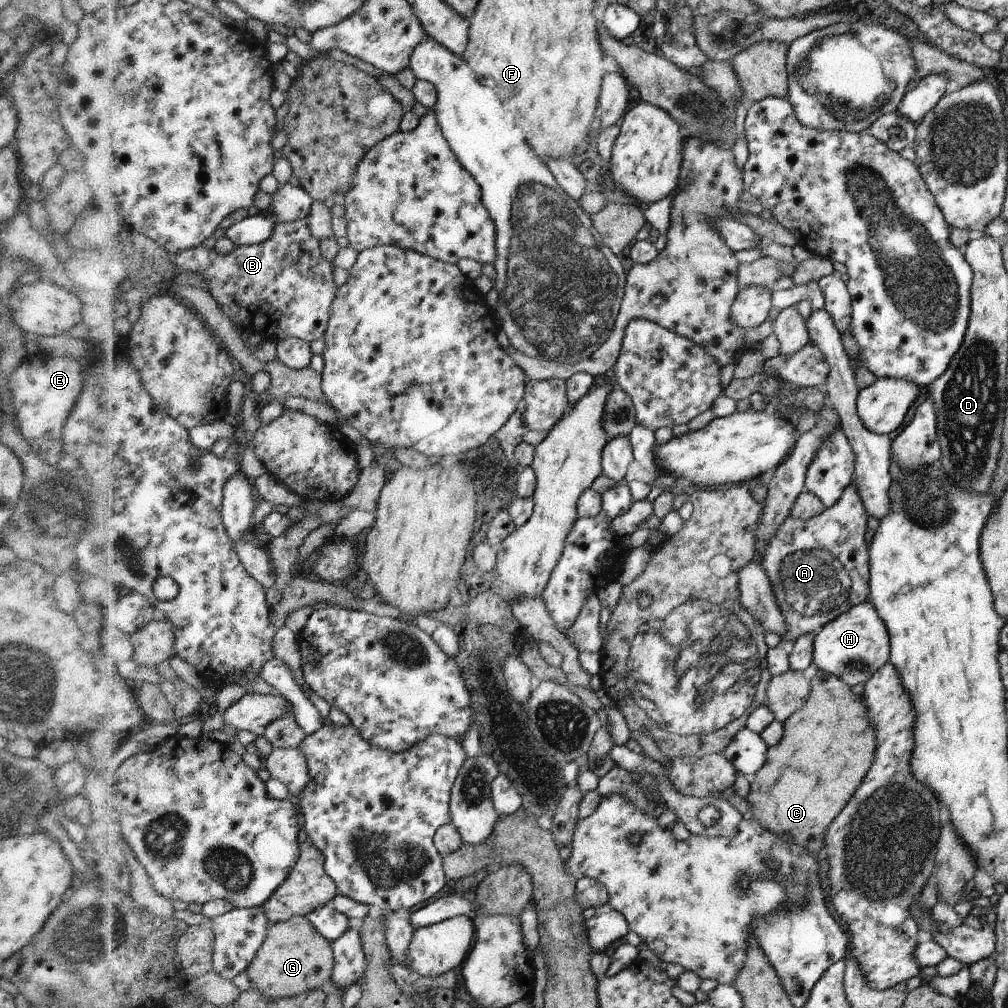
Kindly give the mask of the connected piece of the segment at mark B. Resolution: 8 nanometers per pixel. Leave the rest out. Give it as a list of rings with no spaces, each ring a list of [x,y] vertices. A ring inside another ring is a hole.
[[[309,217],[284,222],[279,220],[275,235],[266,242],[255,245],[236,246],[231,253],[218,254],[218,250],[200,245],[182,252],[179,256],[172,256],[172,263],[182,271],[198,273],[208,282],[210,292],[220,303],[222,310],[235,322],[238,328],[249,331],[258,331],[267,340],[278,343],[286,339],[299,339],[314,342],[322,340],[329,329],[332,318],[333,304],[339,293],[336,284],[336,266],[330,262],[320,248],[320,239],[316,238],[311,229]]]

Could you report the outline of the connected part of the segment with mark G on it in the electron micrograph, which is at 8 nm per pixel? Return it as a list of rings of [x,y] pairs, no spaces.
[[[300,915],[289,921],[275,923],[248,973],[255,988],[260,989],[267,997],[278,1000],[328,988],[335,968],[334,944],[316,928],[311,919]]]

